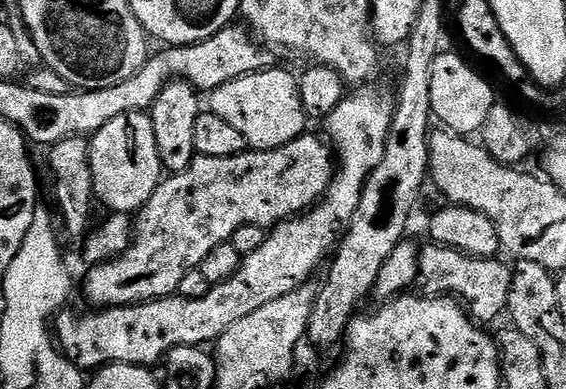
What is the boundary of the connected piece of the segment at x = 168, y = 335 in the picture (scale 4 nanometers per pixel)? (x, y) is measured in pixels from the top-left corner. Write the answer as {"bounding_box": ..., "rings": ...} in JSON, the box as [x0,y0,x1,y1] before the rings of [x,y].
{"bounding_box":[56,88,395,372],"rings":[[[358,88],[355,94],[347,93],[342,103],[334,111],[326,115],[325,137],[336,155],[334,179],[326,189],[324,197],[315,202],[304,214],[279,222],[267,233],[264,244],[256,248],[256,252],[243,257],[240,268],[228,280],[211,286],[209,292],[199,298],[171,296],[169,298],[153,298],[150,302],[139,302],[136,306],[112,306],[99,309],[98,314],[73,314],[70,308],[63,309],[56,318],[56,342],[63,354],[71,362],[78,365],[83,372],[94,372],[115,362],[129,366],[145,366],[154,368],[166,358],[173,349],[181,346],[205,347],[206,342],[217,343],[218,337],[236,320],[244,320],[244,316],[256,312],[256,308],[264,308],[264,304],[272,304],[272,300],[280,300],[296,288],[307,285],[314,274],[314,269],[322,262],[322,257],[335,249],[339,240],[346,233],[347,227],[360,204],[362,190],[370,174],[380,164],[385,154],[385,144],[389,138],[390,125],[393,122],[395,103],[386,94],[373,94],[370,90]]]}

